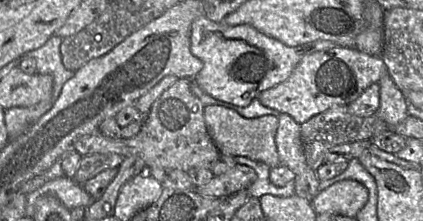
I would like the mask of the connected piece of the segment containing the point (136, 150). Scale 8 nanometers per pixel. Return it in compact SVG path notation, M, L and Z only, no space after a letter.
M179 79L152 103L143 120L141 130L134 137L113 139L104 136L98 129L77 139L74 149L82 156L119 154L127 158L138 155L146 164L146 172L156 167L175 168L186 172L197 167L212 170L220 152L207 131L204 107L205 105L191 90L191 80Z

